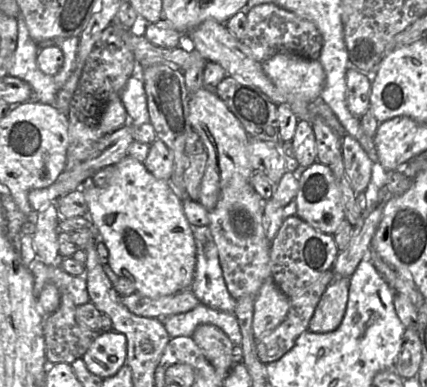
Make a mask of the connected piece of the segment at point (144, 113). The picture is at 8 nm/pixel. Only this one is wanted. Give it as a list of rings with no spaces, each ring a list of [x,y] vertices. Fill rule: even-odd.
[[[135,61],[135,71],[120,93],[121,100],[126,108],[129,124],[150,123],[147,106],[147,96],[143,83],[143,67]]]

